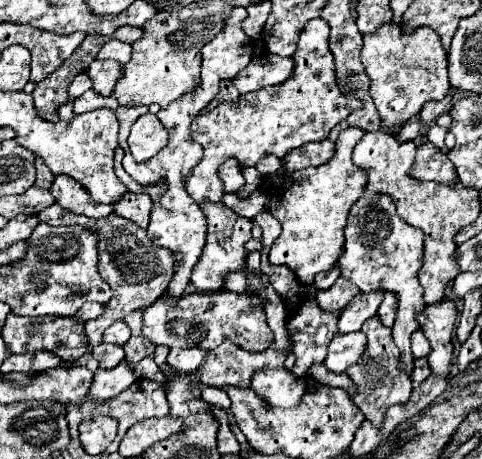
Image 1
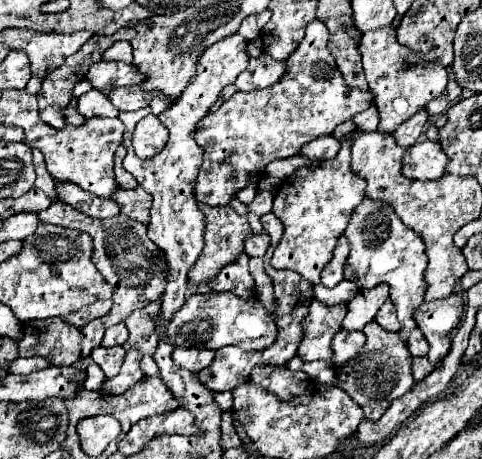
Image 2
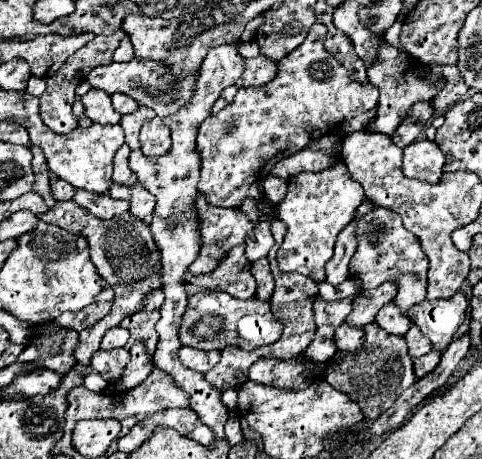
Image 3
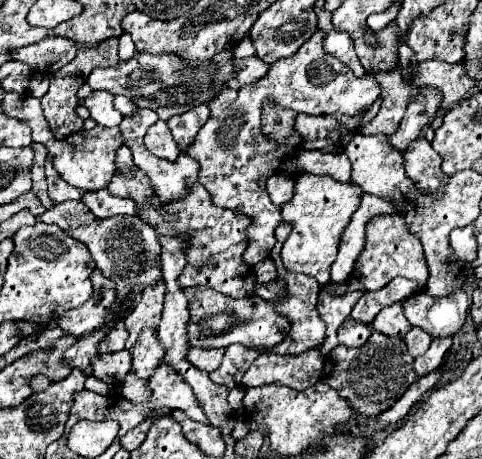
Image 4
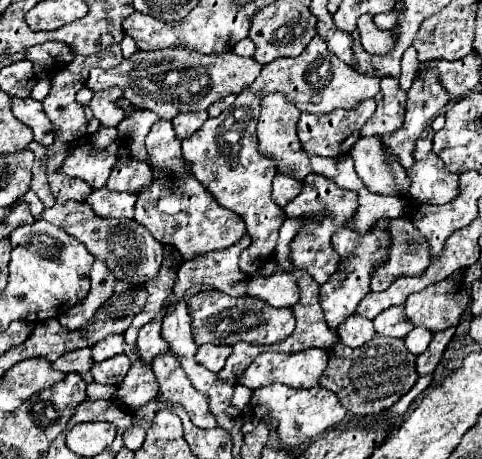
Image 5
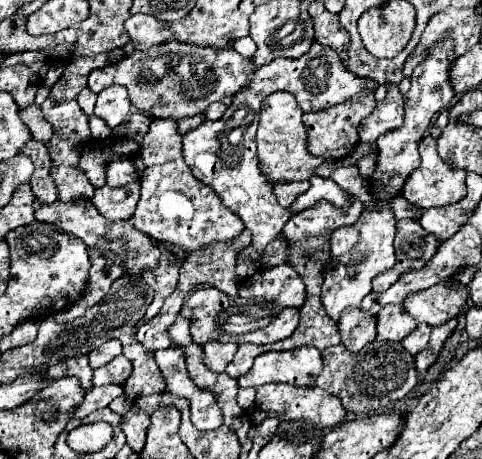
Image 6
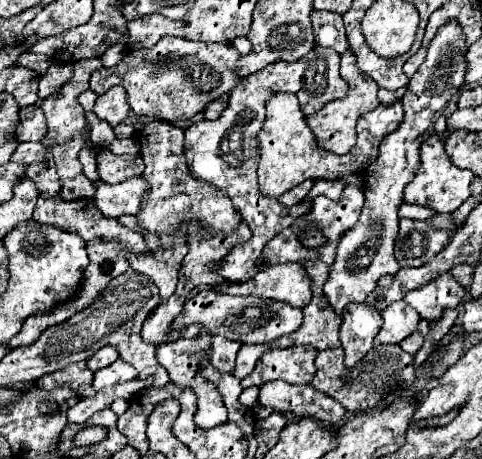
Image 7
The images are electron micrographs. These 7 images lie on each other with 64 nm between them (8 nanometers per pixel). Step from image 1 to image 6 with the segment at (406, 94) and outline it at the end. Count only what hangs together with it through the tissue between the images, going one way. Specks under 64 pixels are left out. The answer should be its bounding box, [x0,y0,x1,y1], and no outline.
[352,86,404,166]

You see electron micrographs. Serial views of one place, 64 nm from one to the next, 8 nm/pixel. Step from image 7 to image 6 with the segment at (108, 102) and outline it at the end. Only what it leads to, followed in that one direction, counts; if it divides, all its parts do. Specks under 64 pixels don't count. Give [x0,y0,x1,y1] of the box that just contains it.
[94,84,130,128]

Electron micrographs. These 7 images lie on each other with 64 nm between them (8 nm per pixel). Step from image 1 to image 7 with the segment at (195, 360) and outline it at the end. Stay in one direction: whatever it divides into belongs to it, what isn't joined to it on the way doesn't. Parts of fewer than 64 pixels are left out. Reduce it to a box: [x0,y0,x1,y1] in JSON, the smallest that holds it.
[210,336,240,372]

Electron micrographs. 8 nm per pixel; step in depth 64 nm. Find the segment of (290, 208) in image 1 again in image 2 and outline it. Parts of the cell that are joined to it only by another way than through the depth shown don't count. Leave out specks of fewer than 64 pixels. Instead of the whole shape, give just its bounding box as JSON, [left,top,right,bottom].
[272,134,364,284]

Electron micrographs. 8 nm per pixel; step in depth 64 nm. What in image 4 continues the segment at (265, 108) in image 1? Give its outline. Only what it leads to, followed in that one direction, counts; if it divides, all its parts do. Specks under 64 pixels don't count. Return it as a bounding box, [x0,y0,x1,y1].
[186,30,380,268]

